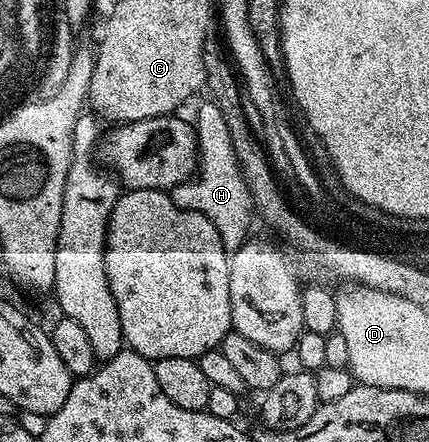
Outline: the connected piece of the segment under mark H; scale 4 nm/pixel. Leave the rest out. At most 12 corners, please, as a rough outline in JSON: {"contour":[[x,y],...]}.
{"contour":[[211,100],[194,119],[195,175],[170,190],[206,216],[231,256],[254,209],[231,133]]}

